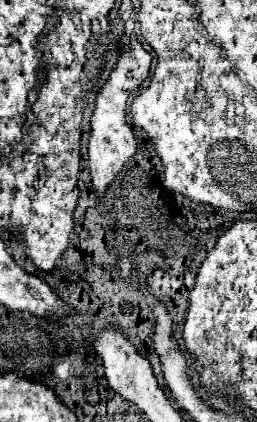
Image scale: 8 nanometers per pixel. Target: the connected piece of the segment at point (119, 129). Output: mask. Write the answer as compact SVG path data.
M129 20L123 22L123 34L119 36L119 56L117 62L105 82L105 86L97 94L97 106L95 106L95 130L91 130L89 138L89 170L93 188L99 196L103 196L105 188L111 184L115 174L123 168L123 164L135 154L137 140L133 136L131 126L127 124L127 100L131 92L147 78L149 66L151 66L151 54L141 44L139 34L139 22Z

